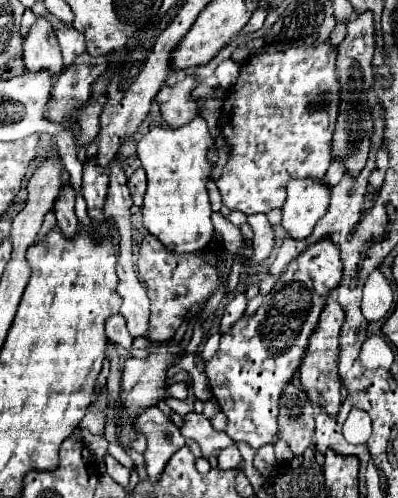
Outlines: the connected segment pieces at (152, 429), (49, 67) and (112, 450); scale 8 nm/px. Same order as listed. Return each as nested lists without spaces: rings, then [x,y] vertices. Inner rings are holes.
[[[158,408],[142,410],[138,414],[136,428],[140,434],[148,438],[148,448],[144,452],[144,458],[146,458],[148,478],[154,482],[160,478],[170,456],[176,454],[186,444],[186,440],[180,434],[180,430],[174,426],[174,422],[170,422]]]
[[[38,18],[30,28],[30,34],[26,36],[22,46],[22,60],[26,64],[26,70],[46,70],[54,78],[64,70],[58,42],[52,36],[52,24],[46,18]]]
[[[109,443],[108,453],[112,455],[121,465],[132,469],[134,464],[130,456],[117,444]]]

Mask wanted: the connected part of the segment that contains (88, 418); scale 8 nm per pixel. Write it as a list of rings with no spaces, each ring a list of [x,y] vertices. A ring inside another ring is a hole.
[[[87,413],[79,424],[80,429],[87,429],[92,434],[102,434],[105,429],[105,415]]]

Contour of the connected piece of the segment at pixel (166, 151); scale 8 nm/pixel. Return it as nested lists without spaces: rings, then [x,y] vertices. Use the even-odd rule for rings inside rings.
[[[200,116],[176,130],[164,124],[154,126],[138,142],[138,158],[148,176],[148,188],[142,204],[142,224],[148,234],[156,236],[168,250],[176,254],[202,252],[214,234],[206,190],[206,178],[210,172],[210,146],[212,138],[204,118]]]

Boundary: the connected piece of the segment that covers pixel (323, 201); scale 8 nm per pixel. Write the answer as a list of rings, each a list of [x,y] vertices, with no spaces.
[[[290,180],[286,184],[286,202],[282,206],[282,228],[294,240],[312,234],[314,224],[326,214],[330,188],[316,180]]]

